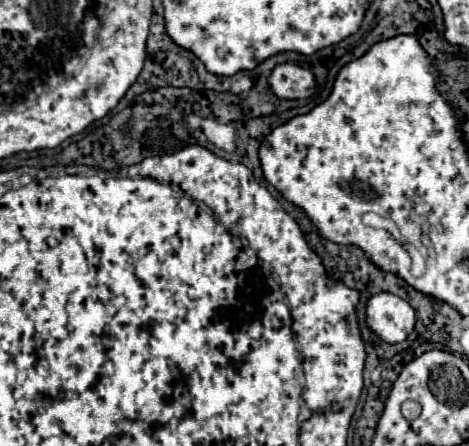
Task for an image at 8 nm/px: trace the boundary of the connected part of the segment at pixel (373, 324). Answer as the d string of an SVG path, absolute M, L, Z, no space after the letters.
M378 293L366 305L366 323L386 343L402 343L414 331L416 311L394 293Z

